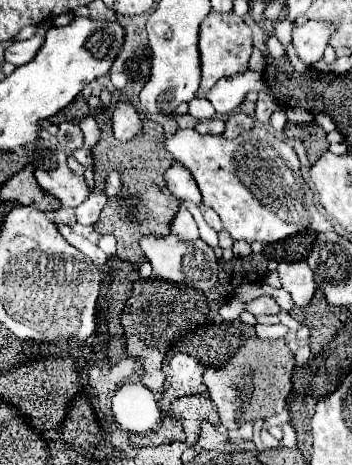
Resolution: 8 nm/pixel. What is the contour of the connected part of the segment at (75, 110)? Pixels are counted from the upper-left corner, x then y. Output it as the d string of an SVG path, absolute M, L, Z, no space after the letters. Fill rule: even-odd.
M79 95L69 107L65 107L65 109L59 111L57 115L49 117L47 121L49 121L49 123L55 123L55 125L59 125L59 121L81 121L81 115L85 117L89 111L91 111L91 109L89 109L85 97Z

